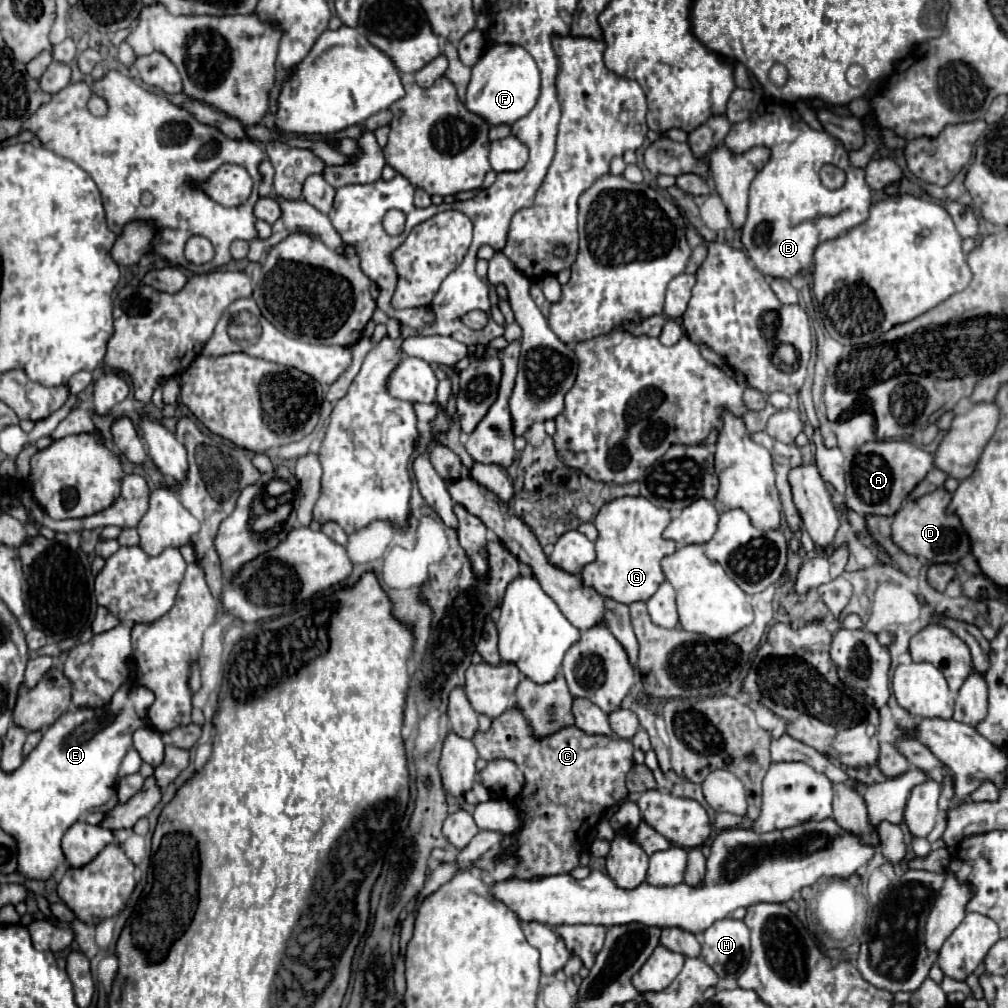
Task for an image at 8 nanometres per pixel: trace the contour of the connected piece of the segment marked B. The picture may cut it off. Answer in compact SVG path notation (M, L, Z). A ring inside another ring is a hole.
M773 106L769 112L755 112L751 118L731 126L724 145L735 154L753 146L767 146L771 150L769 162L751 182L749 212L741 228L745 252L763 276L791 280L813 262L813 250L821 242L837 238L865 222L871 206L865 172L851 168L847 150L831 134L813 130L795 110ZM825 164L833 164L845 172L847 180L841 188L829 190L821 184L819 170Z

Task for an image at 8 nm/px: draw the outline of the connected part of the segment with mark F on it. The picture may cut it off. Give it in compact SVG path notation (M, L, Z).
M493 44L473 66L465 106L491 126L501 124L511 126L533 110L537 98L539 98L539 70L531 54L521 46Z

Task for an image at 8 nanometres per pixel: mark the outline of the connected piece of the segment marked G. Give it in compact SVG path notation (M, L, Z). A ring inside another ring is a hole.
M623 496L607 502L595 520L599 530L599 538L595 542L597 558L581 572L583 584L597 590L603 598L611 598L627 606L633 602L647 602L665 582L661 560L677 550L675 542L663 540L661 536L669 520L669 510L661 510L641 496Z

